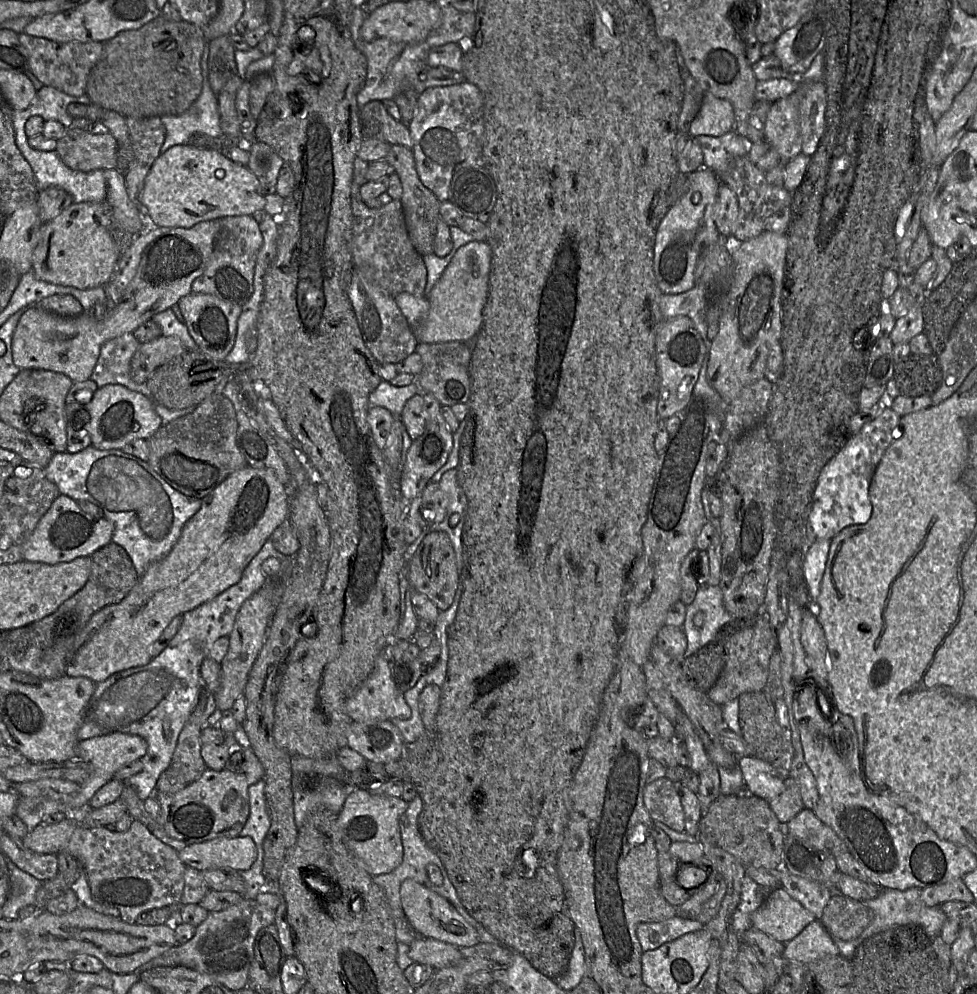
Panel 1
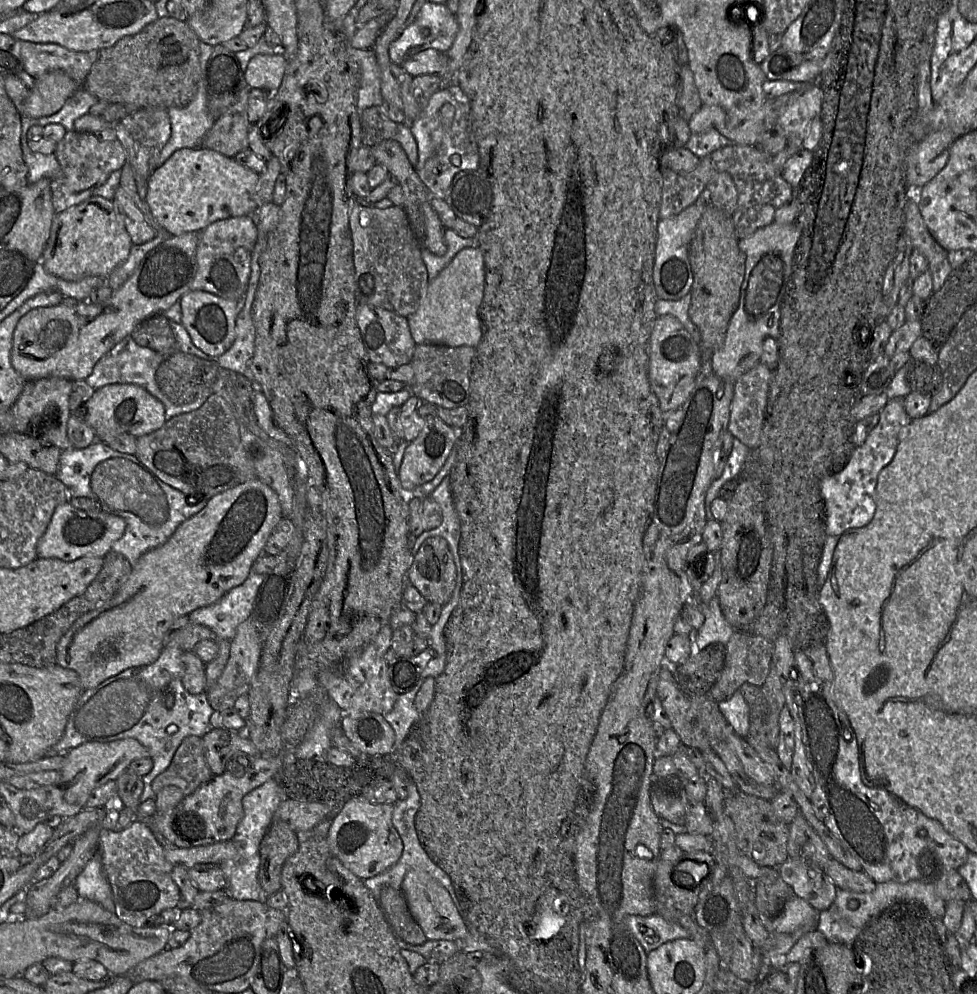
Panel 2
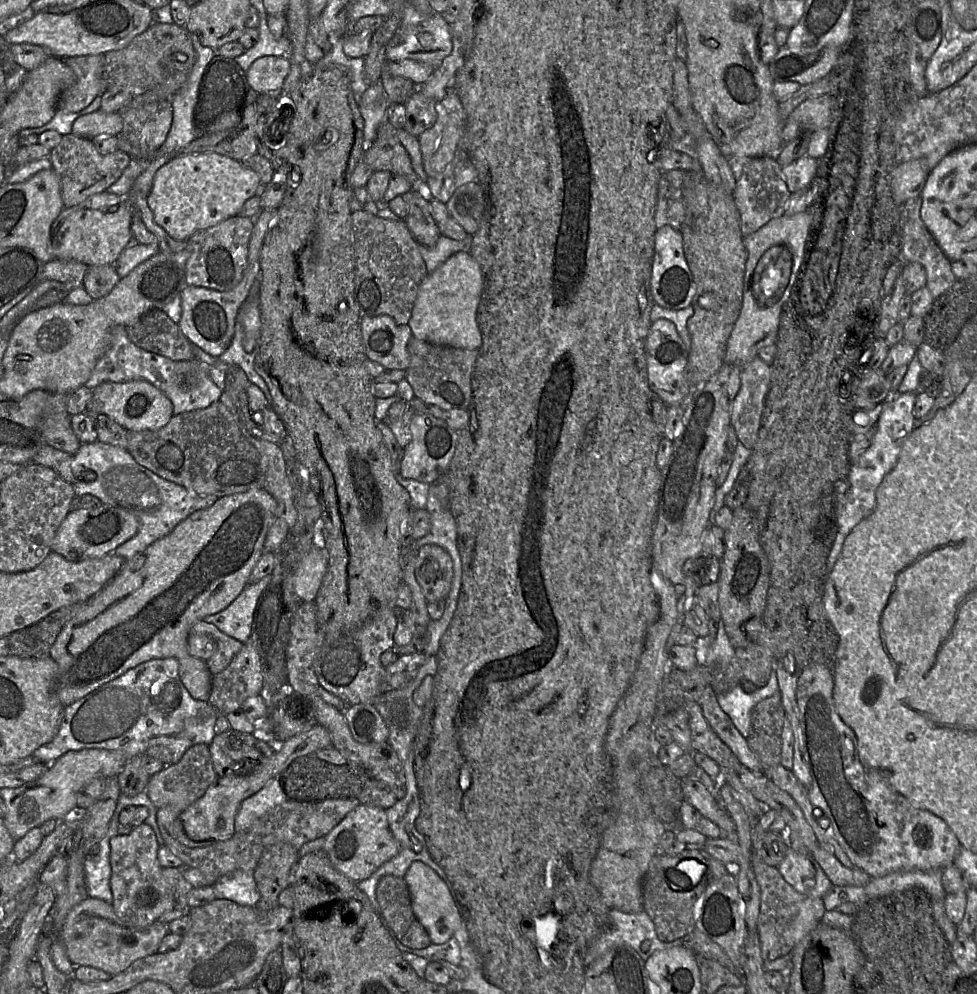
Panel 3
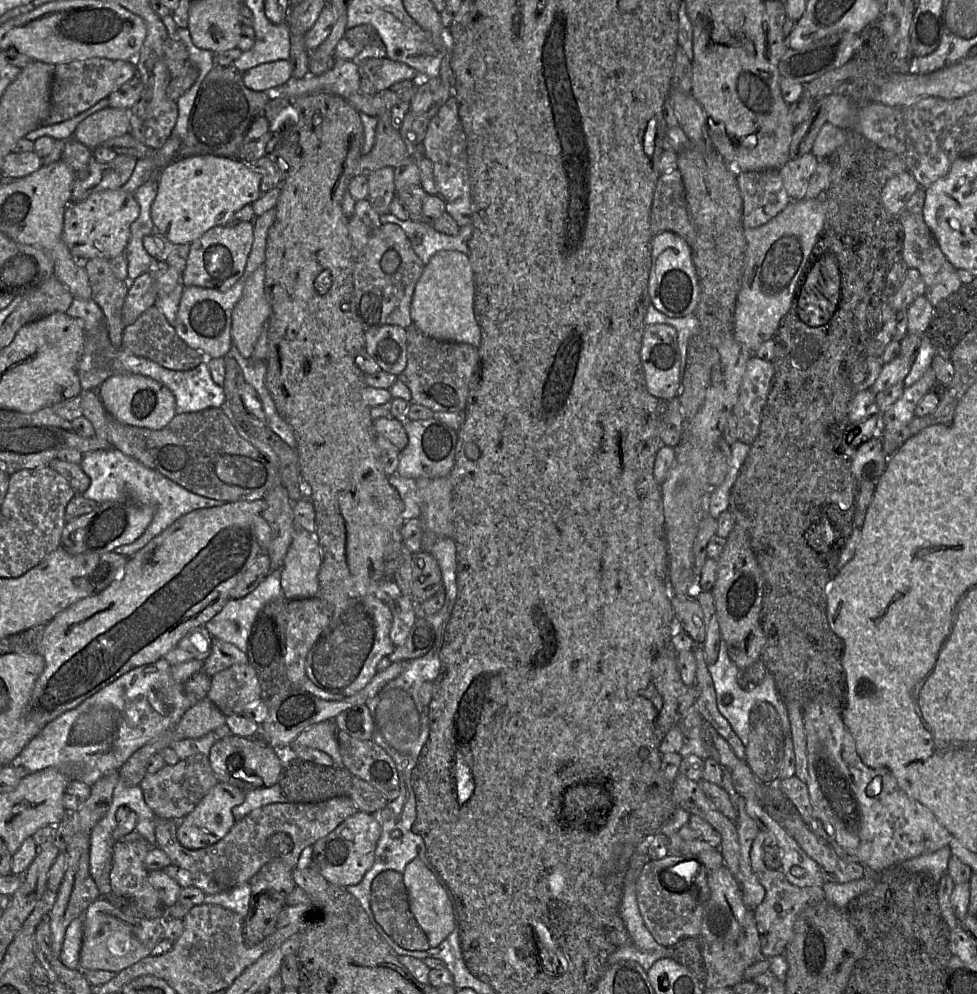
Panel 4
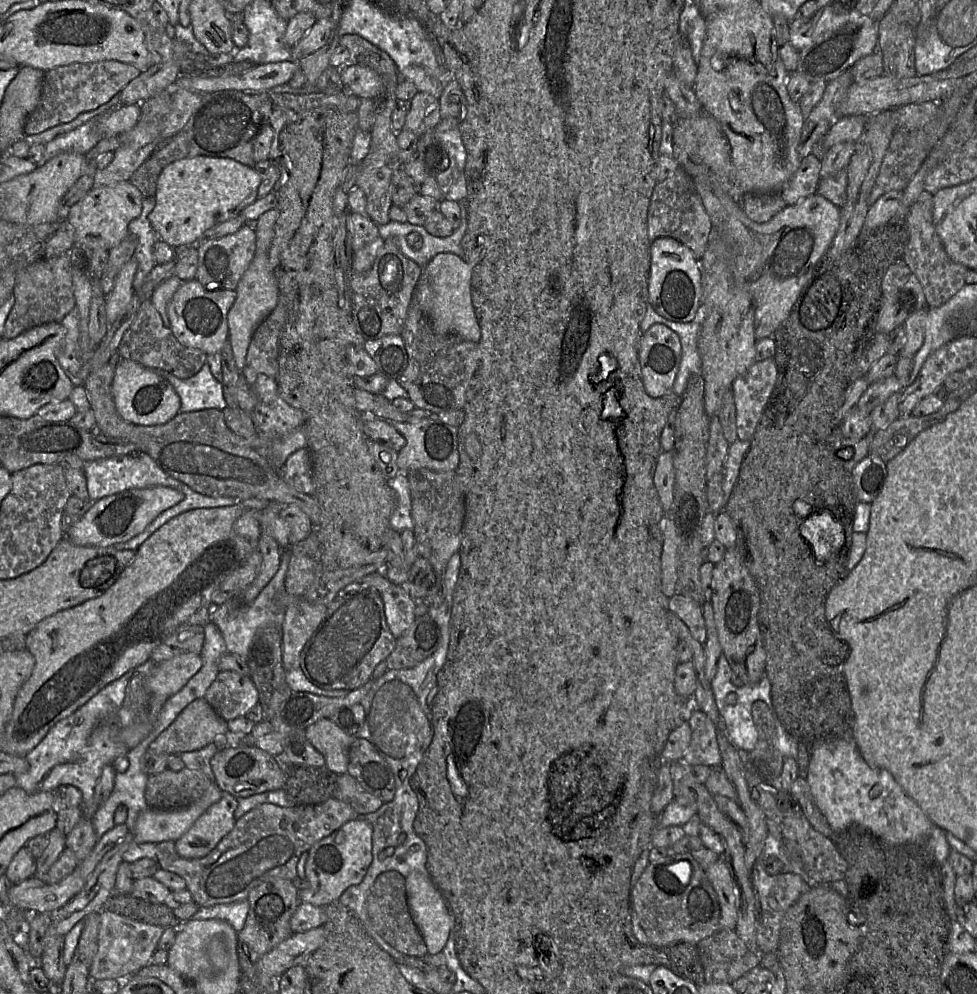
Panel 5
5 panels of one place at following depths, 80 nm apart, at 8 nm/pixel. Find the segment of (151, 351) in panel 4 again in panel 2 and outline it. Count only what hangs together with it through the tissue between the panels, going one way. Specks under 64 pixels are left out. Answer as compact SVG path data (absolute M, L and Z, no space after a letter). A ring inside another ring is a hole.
M157 314L142 321L130 336L139 346L165 357L179 351L170 321L164 314Z

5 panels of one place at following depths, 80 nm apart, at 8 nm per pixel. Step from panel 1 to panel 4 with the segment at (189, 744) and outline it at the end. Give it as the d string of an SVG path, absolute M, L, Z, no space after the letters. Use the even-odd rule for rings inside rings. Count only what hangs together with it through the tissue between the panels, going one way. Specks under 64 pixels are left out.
M196 753L179 760L175 765L165 764L156 773L147 773L140 786L146 804L153 810L156 817L181 820L193 811L217 782L218 780L210 766L209 756Z

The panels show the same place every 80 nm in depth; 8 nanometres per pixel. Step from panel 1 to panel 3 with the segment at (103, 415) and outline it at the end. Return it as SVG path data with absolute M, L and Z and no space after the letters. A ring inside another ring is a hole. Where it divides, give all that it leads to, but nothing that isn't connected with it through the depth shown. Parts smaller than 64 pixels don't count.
M147 381L104 382L93 390L85 413L104 414L127 431L156 431L172 418L173 405L164 393Z

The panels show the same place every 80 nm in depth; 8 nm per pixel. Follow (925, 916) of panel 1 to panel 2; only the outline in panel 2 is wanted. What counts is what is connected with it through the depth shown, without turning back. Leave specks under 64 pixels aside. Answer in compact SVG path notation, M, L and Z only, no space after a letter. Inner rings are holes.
M910 880L905 883L888 881L876 884L875 889L869 893L860 893L837 888L833 904L828 909L821 911L818 915L817 929L827 938L829 942L854 946L857 936L864 927L885 909L896 903L910 903L920 906L932 919L943 918L946 911L946 902L936 894L935 884L933 883L924 883L916 880Z

